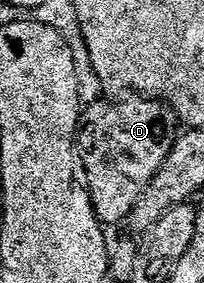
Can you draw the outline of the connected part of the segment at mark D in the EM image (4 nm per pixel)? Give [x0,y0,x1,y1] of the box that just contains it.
[80,96,178,228]

